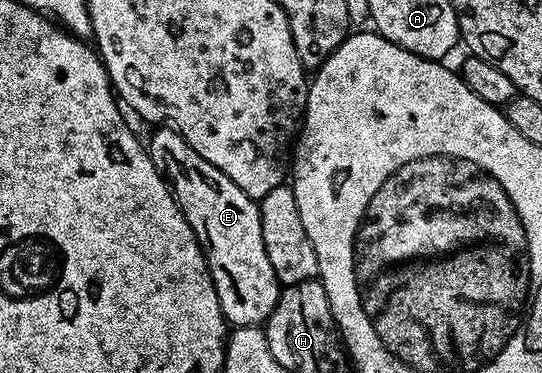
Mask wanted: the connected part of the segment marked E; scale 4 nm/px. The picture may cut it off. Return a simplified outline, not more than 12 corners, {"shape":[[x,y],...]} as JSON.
{"shape":[[173,127],[153,165],[193,229],[232,328],[258,327],[281,285],[261,213]]}

